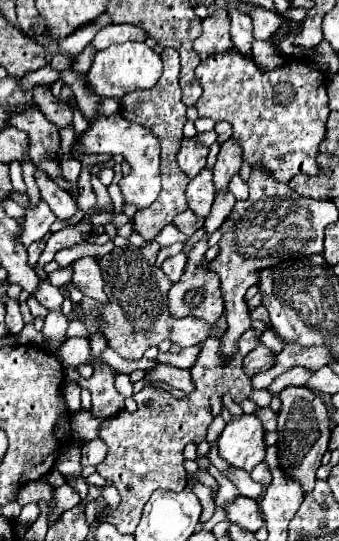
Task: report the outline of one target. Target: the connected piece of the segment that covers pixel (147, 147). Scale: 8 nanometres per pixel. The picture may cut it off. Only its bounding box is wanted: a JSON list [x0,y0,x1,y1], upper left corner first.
[78,114,160,208]

